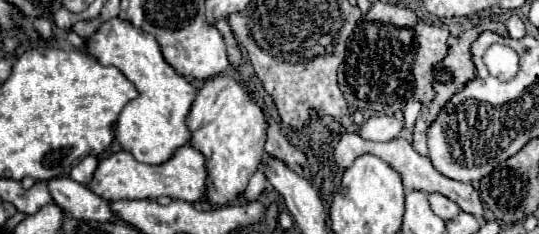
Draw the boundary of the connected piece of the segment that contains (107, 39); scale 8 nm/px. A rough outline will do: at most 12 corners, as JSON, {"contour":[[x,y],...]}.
{"contour":[[119,18],[87,54],[139,90],[115,138],[139,162],[189,146],[197,88],[159,42]]}

